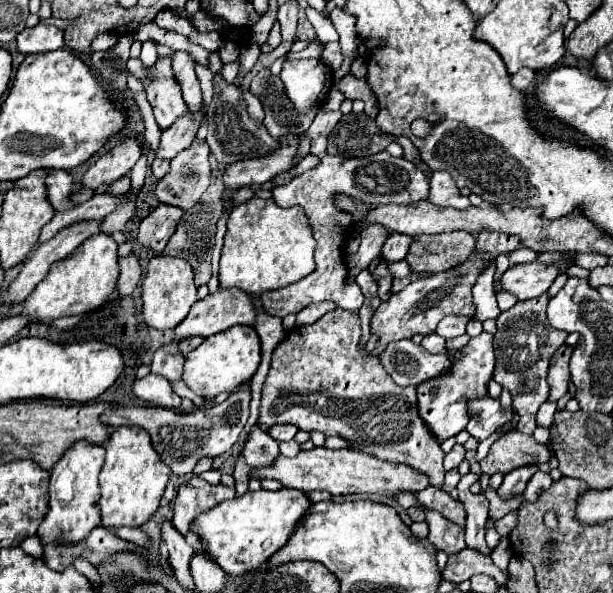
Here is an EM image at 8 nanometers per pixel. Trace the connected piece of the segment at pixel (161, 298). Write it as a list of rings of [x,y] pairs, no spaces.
[[[153,256],[147,264],[147,274],[143,280],[143,318],[147,326],[153,326],[157,330],[169,330],[175,328],[185,320],[191,306],[197,302],[197,288],[193,284],[193,270],[191,264],[183,258],[171,258],[171,256]]]

